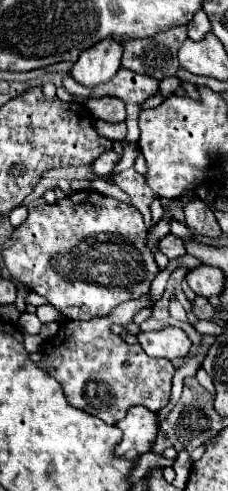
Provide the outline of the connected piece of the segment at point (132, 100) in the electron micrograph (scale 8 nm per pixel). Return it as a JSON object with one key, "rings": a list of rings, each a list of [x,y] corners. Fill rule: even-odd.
{"rings":[[[120,68],[114,76],[114,80],[110,80],[110,84],[102,84],[102,88],[82,88],[74,78],[66,76],[64,78],[64,88],[76,96],[76,98],[94,98],[94,96],[118,96],[120,100],[124,100],[126,108],[128,108],[128,134],[126,134],[126,142],[136,142],[140,136],[140,128],[138,128],[138,114],[142,110],[142,104],[152,98],[154,94],[158,94],[158,80],[154,80],[152,76],[142,76],[136,72],[130,72],[126,68]]]}

